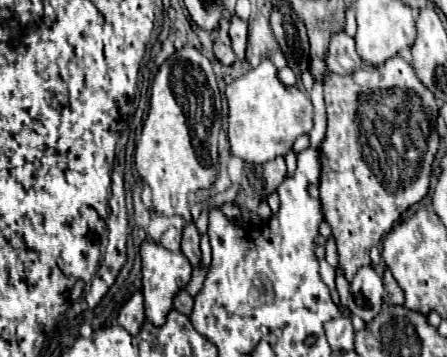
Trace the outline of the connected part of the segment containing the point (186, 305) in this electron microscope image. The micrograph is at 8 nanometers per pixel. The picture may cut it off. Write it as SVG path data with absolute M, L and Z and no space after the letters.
M182 290L182 292L178 292L176 294L176 298L174 298L174 308L178 310L178 312L182 312L182 314L190 314L192 312L192 306L194 306L194 298L186 292L186 290Z

